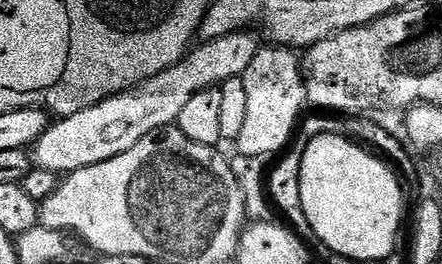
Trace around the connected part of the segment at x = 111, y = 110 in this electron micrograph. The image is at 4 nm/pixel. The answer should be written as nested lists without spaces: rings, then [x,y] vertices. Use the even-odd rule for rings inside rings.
[[[251,31],[232,32],[226,38],[197,43],[183,60],[162,70],[162,74],[154,74],[154,78],[143,80],[135,88],[127,88],[86,110],[78,110],[78,114],[62,116],[49,123],[42,138],[30,148],[31,163],[42,170],[67,174],[126,154],[126,150],[142,142],[146,134],[173,127],[178,114],[182,114],[194,94],[207,88],[219,88],[230,78],[243,76],[261,46],[261,41]]]

